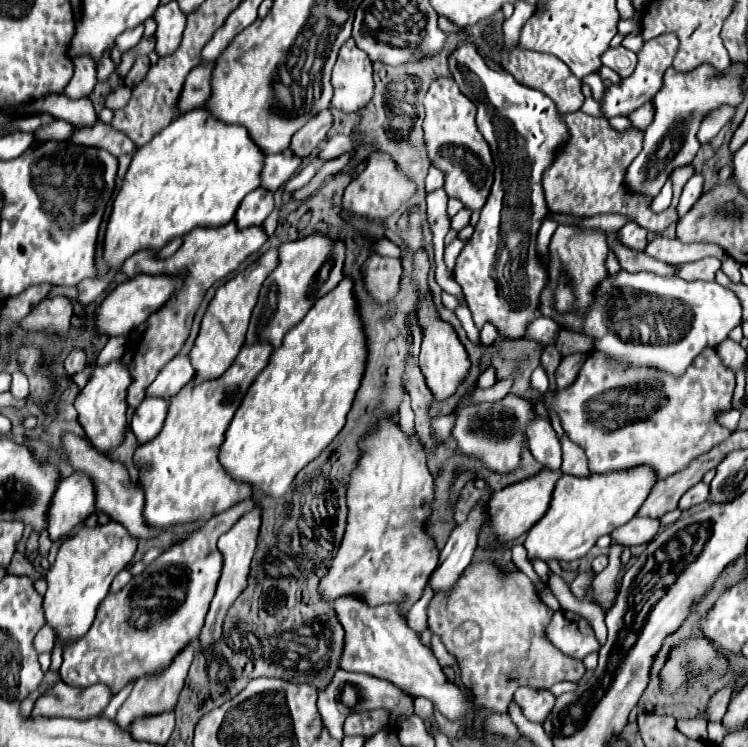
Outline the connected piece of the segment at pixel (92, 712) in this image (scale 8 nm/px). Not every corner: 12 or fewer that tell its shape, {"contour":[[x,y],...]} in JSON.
{"contour":[[58,681],[32,715],[92,719],[104,713],[108,687]]}

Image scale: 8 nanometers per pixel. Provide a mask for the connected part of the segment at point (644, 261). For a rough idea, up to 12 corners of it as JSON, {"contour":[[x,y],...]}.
{"contour":[[608,237],[608,249],[614,251],[620,267],[626,271],[654,271],[674,275],[666,265],[646,253],[624,247]]}

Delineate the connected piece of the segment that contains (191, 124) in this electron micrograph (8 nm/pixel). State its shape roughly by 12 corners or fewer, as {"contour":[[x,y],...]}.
{"contour":[[202,107],[134,153],[102,253],[118,273],[260,185],[246,127]]}

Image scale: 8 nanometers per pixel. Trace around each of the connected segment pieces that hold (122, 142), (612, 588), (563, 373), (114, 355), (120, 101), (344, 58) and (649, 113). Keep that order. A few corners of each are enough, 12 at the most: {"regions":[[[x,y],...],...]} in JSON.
{"regions":[[[100,119],[74,127],[72,141],[114,157],[134,151],[132,139]],[[614,543],[608,567],[592,581],[596,601],[608,609],[616,597],[622,547]],[[586,353],[562,357],[554,373],[558,389],[576,379]],[[110,337],[97,359],[105,365],[120,358],[125,337]],[[120,87],[108,95],[106,107],[122,109],[130,99],[130,89]],[[352,37],[332,69],[332,107],[362,111],[374,95],[372,61]],[[648,101],[636,109],[630,119],[646,129],[654,121],[654,105]]]}

